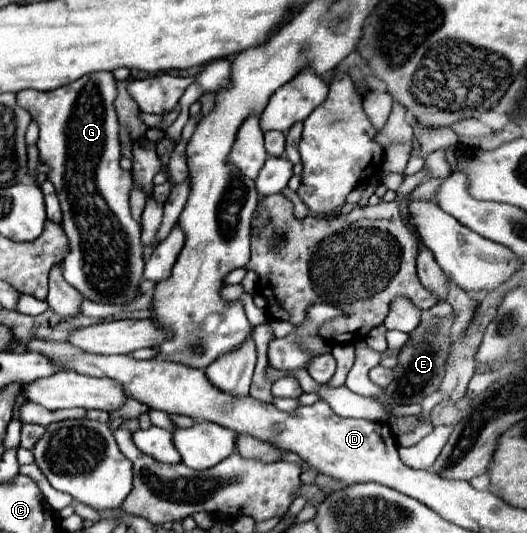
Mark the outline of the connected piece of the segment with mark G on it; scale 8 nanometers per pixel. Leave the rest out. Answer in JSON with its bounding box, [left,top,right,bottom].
[16,71,144,305]

